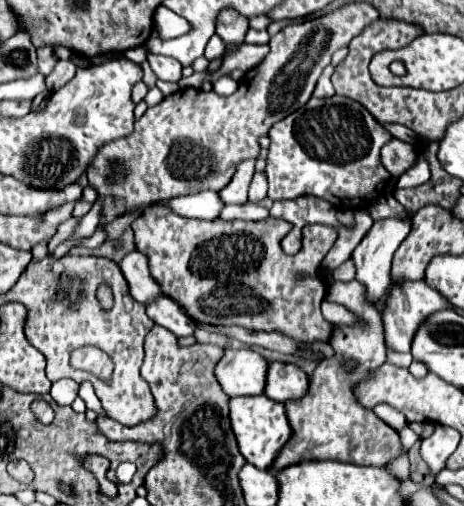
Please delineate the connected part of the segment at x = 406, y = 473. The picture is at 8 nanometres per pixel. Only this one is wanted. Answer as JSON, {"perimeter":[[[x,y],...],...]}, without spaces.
{"perimeter":[[[404,452],[402,456],[396,456],[394,460],[390,460],[386,464],[386,468],[390,468],[388,472],[394,474],[394,478],[398,480],[408,480],[410,478],[410,464],[408,464],[408,454]]]}

